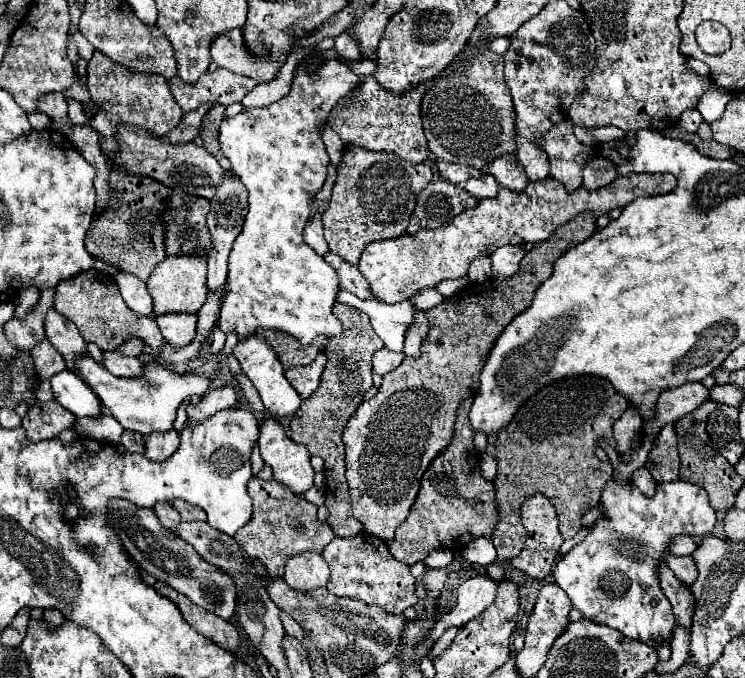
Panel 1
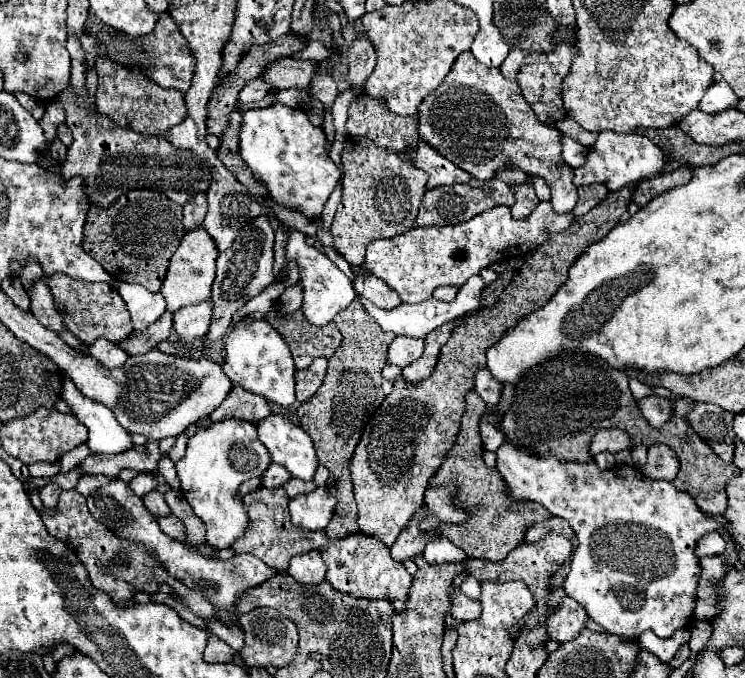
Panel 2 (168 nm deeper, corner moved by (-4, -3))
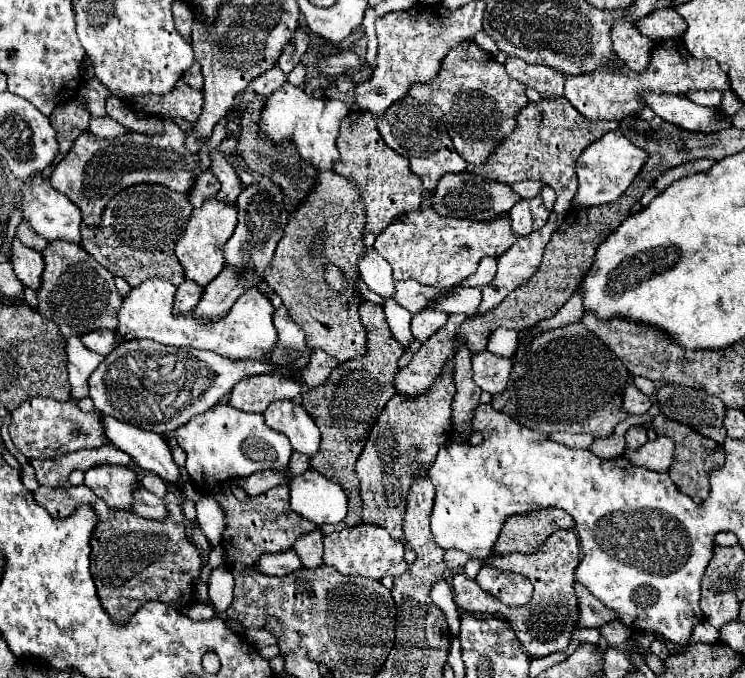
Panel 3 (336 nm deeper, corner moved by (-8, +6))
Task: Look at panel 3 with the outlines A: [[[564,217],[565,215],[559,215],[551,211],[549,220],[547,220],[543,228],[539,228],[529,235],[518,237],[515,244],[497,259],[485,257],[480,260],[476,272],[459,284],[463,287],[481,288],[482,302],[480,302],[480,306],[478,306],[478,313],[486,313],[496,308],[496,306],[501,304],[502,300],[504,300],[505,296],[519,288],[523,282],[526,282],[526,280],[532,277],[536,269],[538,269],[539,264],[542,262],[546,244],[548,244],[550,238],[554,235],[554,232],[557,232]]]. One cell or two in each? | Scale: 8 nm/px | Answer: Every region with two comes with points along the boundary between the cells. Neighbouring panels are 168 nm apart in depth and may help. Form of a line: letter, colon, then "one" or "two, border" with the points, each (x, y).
A: two, border (497, 259), (494, 277), (481, 289)

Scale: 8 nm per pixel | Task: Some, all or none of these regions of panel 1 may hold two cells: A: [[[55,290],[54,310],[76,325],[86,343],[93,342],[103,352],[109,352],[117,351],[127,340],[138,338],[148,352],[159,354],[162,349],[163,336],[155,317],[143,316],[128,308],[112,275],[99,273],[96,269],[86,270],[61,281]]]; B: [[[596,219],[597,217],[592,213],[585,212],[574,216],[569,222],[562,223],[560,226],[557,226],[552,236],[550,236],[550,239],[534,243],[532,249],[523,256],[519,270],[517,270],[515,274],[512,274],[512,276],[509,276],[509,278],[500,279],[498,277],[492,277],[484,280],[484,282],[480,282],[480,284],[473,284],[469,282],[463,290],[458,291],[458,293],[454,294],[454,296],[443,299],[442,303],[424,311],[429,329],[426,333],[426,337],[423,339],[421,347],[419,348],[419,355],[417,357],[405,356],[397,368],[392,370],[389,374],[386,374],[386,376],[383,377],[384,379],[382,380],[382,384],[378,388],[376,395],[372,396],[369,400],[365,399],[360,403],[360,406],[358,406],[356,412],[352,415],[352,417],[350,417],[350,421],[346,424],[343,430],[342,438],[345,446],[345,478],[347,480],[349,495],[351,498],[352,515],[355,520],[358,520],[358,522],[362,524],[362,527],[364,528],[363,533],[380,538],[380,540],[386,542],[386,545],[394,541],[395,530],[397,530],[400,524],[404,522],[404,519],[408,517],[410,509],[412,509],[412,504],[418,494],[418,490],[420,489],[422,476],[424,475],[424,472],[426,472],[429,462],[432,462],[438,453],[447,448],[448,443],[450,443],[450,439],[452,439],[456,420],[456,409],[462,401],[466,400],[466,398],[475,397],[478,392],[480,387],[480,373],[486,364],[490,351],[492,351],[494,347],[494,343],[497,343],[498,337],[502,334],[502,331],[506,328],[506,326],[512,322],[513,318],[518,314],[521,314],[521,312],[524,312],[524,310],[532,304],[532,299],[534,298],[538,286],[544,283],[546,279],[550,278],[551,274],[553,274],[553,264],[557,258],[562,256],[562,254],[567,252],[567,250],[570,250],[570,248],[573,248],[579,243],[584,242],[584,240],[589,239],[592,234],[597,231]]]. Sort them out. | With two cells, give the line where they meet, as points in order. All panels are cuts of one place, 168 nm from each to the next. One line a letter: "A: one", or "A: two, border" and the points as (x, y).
A: one
B: one

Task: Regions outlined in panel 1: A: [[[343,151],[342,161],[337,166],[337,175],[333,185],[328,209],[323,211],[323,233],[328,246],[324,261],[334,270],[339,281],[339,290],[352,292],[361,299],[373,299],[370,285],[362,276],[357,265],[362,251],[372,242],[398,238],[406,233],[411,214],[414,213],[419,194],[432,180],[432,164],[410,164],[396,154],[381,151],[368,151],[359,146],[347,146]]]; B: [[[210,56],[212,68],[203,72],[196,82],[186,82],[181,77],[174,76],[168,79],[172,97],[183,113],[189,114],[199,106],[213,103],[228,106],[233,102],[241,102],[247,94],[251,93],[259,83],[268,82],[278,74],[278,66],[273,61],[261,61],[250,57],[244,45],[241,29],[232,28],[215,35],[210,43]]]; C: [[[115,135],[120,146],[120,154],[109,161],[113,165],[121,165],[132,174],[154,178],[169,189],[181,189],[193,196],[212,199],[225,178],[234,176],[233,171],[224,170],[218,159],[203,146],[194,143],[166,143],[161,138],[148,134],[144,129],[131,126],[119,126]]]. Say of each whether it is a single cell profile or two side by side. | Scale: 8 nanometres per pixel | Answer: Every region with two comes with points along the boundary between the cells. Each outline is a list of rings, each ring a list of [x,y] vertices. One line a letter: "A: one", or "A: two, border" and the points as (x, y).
A: two, border (329, 251), (336, 253), (350, 264), (356, 266)
B: two, border (214, 67), (224, 67), (253, 76), (258, 83)
C: one

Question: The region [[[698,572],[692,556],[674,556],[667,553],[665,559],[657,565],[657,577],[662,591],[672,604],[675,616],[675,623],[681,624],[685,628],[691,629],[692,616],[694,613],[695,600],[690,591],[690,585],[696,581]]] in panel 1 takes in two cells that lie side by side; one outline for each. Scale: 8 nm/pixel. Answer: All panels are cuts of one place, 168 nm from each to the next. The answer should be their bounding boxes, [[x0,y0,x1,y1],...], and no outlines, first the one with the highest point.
[[664,553,698,586],[657,560,695,629]]

